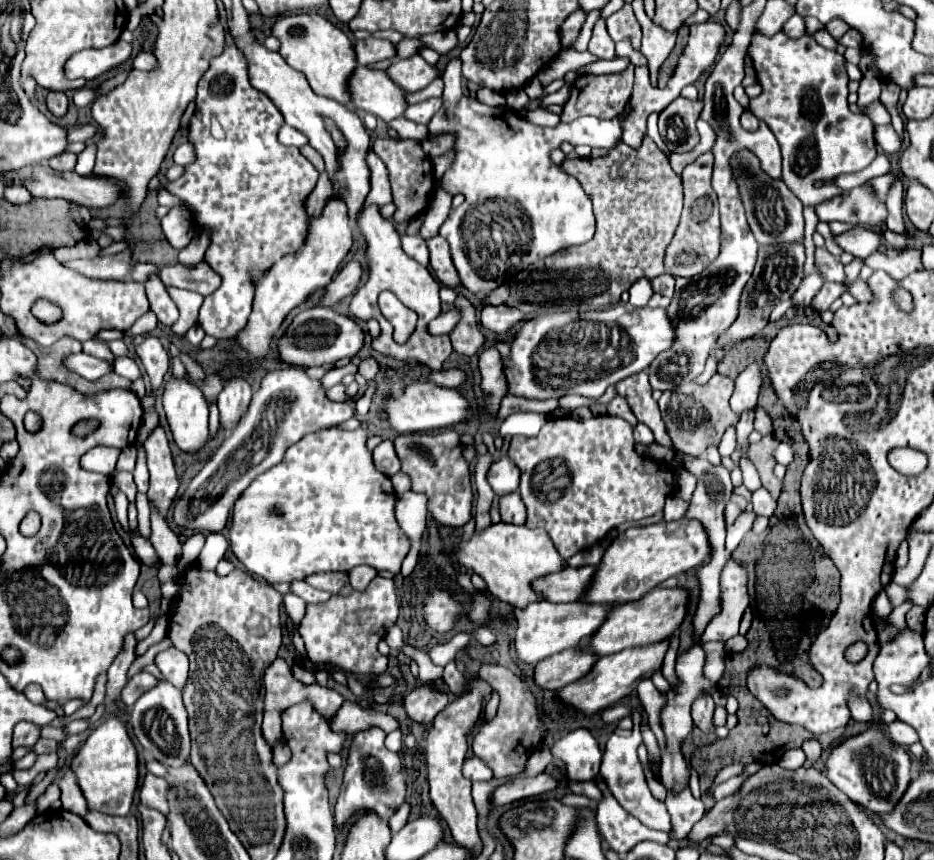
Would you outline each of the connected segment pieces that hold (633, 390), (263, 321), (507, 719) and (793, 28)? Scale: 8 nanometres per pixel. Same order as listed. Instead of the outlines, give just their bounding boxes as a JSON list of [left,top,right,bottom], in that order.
[[615,372,671,446],[239,198,351,358],[473,664,545,778],[783,14,805,38]]

